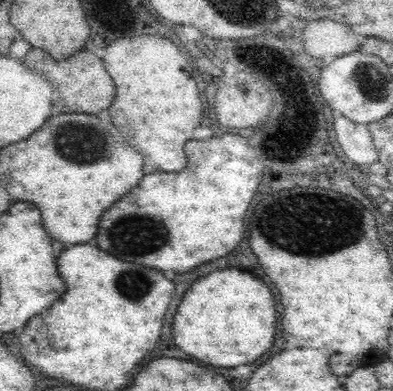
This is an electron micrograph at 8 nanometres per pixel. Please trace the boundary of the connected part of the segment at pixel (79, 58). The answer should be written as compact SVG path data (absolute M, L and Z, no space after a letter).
M30 48L22 63L34 73L42 75L52 87L52 105L64 113L84 113L97 116L104 109L108 109L114 101L116 87L110 75L104 69L102 59L92 55L86 48L56 61L51 55L40 48Z

